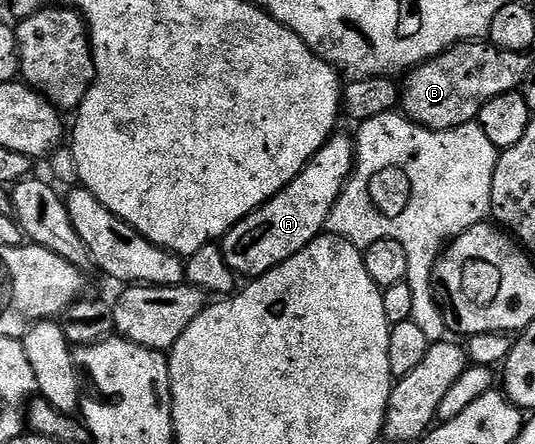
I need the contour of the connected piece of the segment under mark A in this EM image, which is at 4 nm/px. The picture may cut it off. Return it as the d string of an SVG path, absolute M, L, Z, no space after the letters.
M333 133L328 138L326 145L322 145L322 149L318 149L318 153L314 153L312 160L302 169L302 173L298 173L298 177L294 177L294 181L290 181L290 185L286 185L286 189L282 189L273 199L263 203L258 210L250 213L242 221L238 221L238 225L234 225L228 230L228 234L222 240L222 246L226 265L230 265L230 269L237 276L248 275L244 277L254 280L259 275L270 273L270 269L290 261L290 257L294 257L294 253L309 247L327 228L330 213L334 209L338 197L344 192L344 187L347 185L349 177L352 176L354 166L353 140L349 136L347 139L346 136L340 134Z

